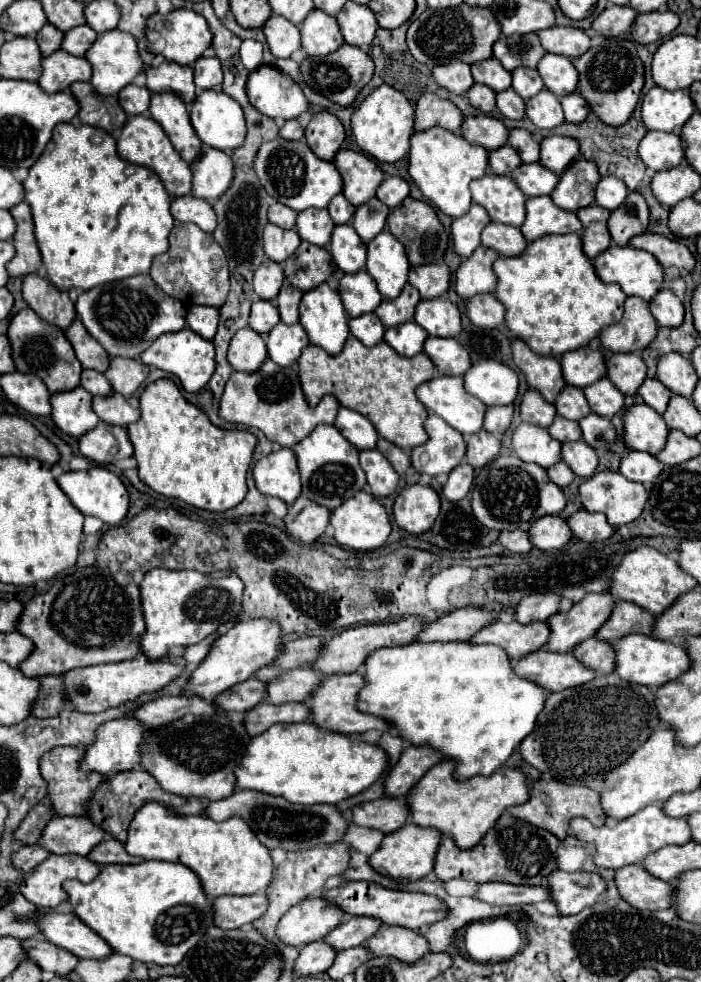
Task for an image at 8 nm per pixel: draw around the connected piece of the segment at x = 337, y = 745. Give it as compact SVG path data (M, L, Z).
M314 722L302 724L276 724L264 734L250 740L246 756L242 758L236 774L236 788L258 790L274 796L282 796L292 804L338 804L370 788L388 768L388 754L378 744L368 744L348 734L336 734L332 730L318 728Z

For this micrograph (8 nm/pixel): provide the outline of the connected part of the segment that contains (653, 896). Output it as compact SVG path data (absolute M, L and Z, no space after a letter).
M624 866L616 870L616 886L620 896L638 910L664 910L672 908L674 884L652 878L642 866Z

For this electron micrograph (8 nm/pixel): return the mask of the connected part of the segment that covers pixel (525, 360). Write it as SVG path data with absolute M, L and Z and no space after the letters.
M522 340L512 342L512 358L514 364L526 376L526 382L532 390L540 392L542 398L554 402L558 392L564 388L564 378L560 370L560 362L552 356L534 354Z

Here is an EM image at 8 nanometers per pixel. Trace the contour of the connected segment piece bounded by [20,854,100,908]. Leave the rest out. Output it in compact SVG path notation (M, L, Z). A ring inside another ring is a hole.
M50 854L22 884L20 892L26 900L36 904L38 908L56 908L68 900L62 884L68 878L76 878L80 882L92 882L100 866L96 862L88 862L86 856L80 854Z

